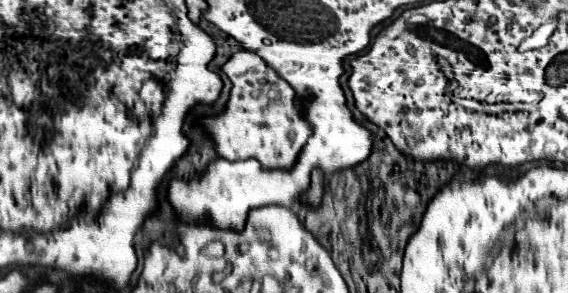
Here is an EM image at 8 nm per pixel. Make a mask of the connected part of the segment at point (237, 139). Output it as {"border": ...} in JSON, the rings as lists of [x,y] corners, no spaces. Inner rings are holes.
{"border":[[[248,51],[234,53],[222,69],[234,83],[230,91],[230,101],[224,113],[204,121],[212,141],[216,143],[218,155],[228,161],[252,157],[258,159],[262,167],[266,167],[268,161],[272,165],[274,159],[278,169],[292,167],[296,155],[312,133],[310,125],[302,119],[300,109],[294,105],[292,87],[286,85],[258,55],[252,55]]]}

